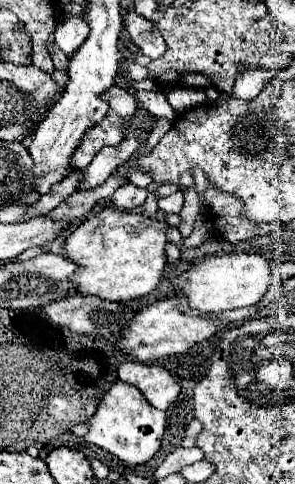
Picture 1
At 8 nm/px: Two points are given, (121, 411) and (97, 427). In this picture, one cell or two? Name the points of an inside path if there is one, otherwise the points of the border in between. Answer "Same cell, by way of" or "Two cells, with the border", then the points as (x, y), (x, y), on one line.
Same cell, by way of (109, 417)

